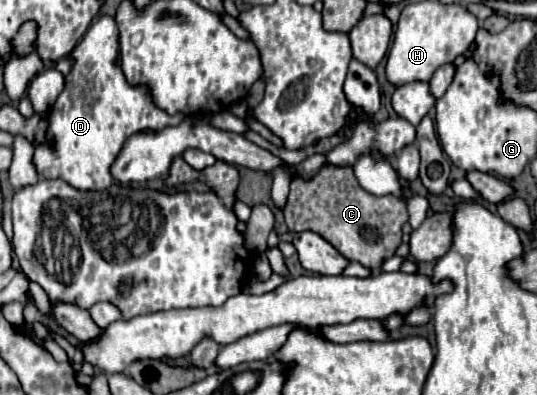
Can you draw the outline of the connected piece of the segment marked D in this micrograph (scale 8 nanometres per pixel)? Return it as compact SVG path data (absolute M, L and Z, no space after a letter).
M100 16L76 44L70 58L74 60L74 66L64 76L64 90L48 112L46 140L34 148L34 166L40 178L62 178L76 190L104 190L112 184L114 178L110 168L132 134L174 126L174 122L180 122L182 116L168 116L154 104L148 86L134 86L126 80L118 64L118 26L112 16Z

